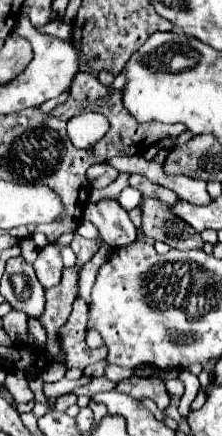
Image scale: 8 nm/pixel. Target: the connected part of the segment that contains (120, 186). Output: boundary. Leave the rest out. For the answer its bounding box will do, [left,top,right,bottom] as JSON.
[90,172,130,202]

